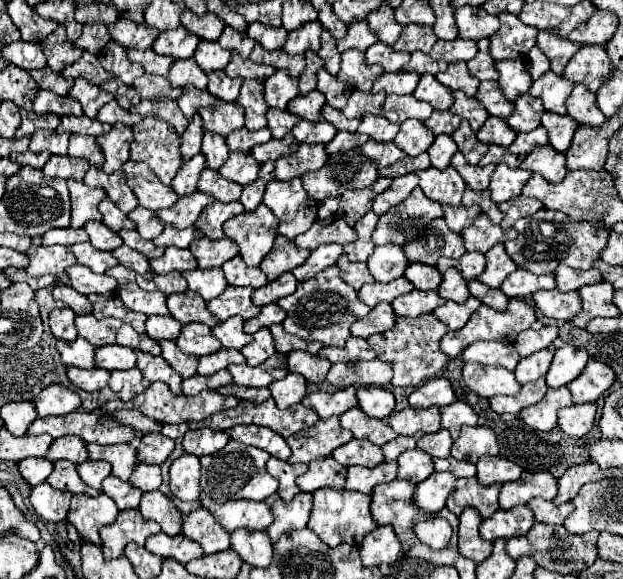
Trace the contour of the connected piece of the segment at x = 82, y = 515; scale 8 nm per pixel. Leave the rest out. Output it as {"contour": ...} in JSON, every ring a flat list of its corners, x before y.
{"contour":[[100,492,96,498,86,494,74,494,68,510,68,522,78,528,84,540,100,544,98,530,114,522,118,516,118,508,110,496]]}

